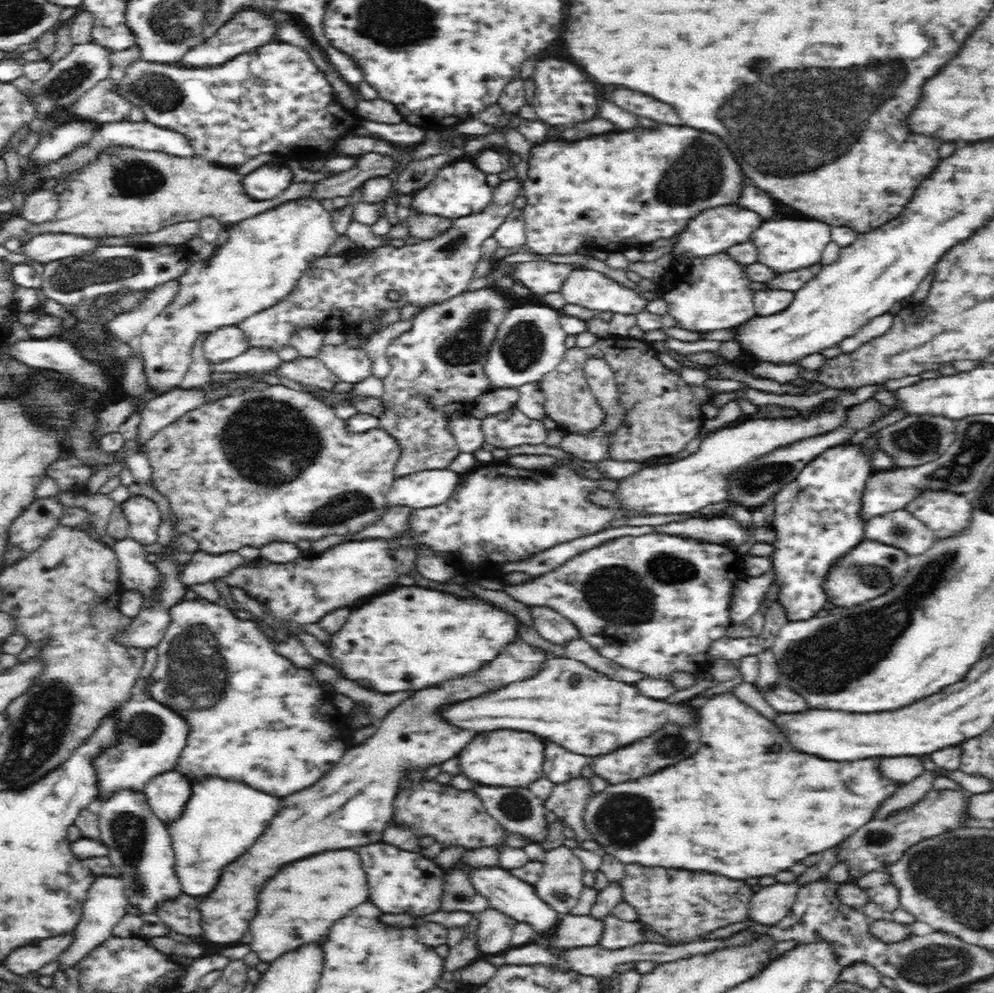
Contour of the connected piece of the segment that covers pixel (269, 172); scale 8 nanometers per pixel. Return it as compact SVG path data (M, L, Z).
M262 166L254 170L252 174L244 176L244 188L246 194L254 200L272 200L280 196L288 186L293 183L292 170L290 168L268 168Z

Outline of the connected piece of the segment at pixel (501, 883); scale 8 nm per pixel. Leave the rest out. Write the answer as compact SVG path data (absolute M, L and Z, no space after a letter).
M458 860L453 868L459 868L459 871L466 871L466 878L482 896L489 900L489 905L500 912L511 916L514 920L527 922L534 929L535 934L550 932L558 922L558 915L548 903L542 901L536 895L533 885L514 876L512 872L504 868L492 865L468 865L465 860Z

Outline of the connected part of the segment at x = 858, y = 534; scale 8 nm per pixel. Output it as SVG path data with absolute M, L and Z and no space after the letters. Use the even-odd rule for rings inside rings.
M873 435L863 443L840 444L812 459L774 496L772 527L776 542L770 544L774 582L780 588L778 602L786 610L788 622L814 619L818 611L829 609L826 583L832 570L865 538L868 519L861 512L862 495L868 477L874 473L864 450L875 450Z

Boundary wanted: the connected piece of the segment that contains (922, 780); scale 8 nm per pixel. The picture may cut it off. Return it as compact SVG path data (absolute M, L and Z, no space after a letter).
M926 771L918 780L906 784L906 786L900 786L894 796L890 796L886 802L882 802L882 806L878 808L876 816L874 818L886 818L902 808L908 808L910 804L918 802L924 792L928 792L932 788L932 782L935 780L935 775L932 772Z

